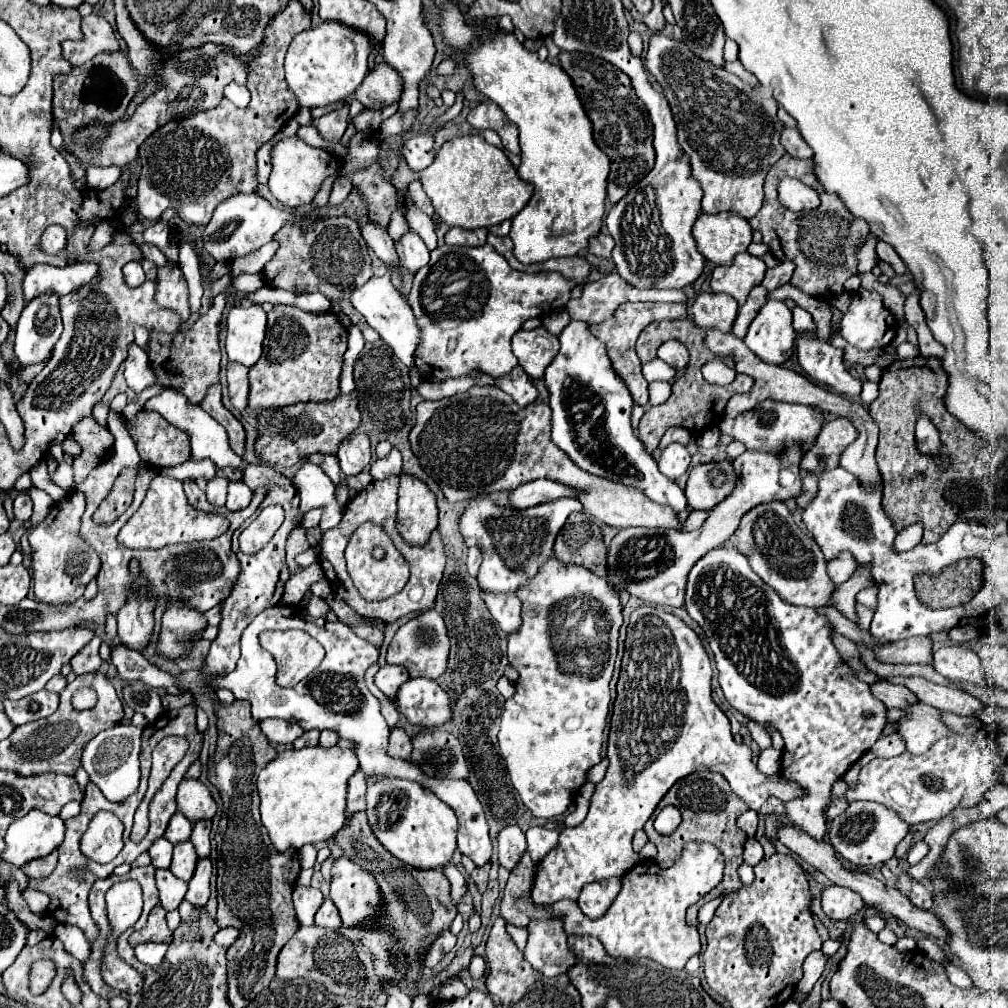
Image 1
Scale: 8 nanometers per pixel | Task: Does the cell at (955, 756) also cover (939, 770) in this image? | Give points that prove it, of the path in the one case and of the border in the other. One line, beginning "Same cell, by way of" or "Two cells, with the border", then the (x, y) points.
Same cell, by way of (944, 766)

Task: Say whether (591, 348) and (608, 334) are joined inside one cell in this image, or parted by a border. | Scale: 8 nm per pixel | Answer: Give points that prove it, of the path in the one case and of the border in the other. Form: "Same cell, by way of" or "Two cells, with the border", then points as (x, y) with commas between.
Two cells, with the border (589, 325), (590, 333), (605, 344), (613, 370), (616, 371), (617, 376), (622, 378), (623, 382), (627, 385), (634, 404)

